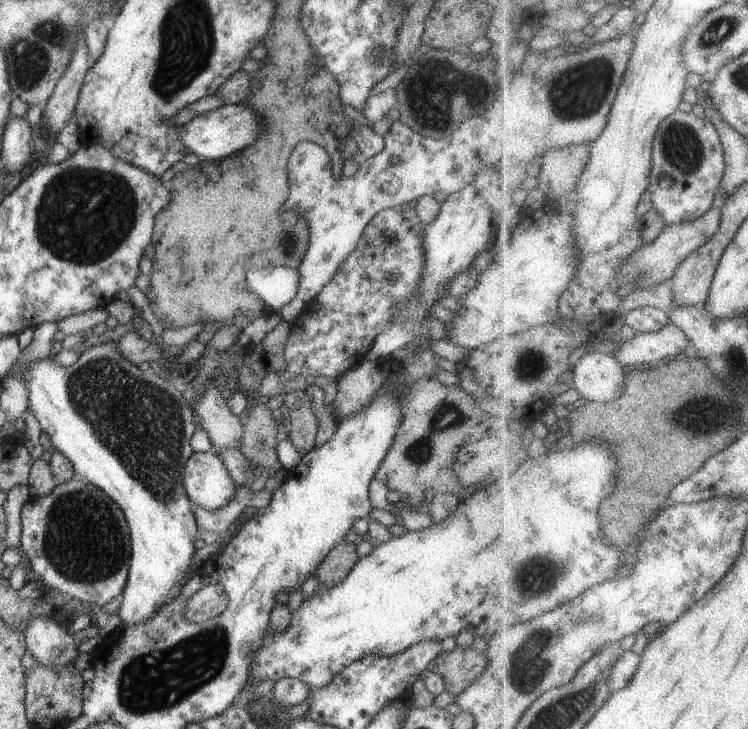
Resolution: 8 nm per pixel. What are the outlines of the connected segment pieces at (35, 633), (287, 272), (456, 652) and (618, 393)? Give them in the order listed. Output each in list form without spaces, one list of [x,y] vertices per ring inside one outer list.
[[[30,616],[28,626],[24,630],[27,649],[36,663],[46,668],[62,670],[64,666],[73,664],[82,653],[72,635],[58,626],[47,616]]]
[[[288,266],[268,267],[266,270],[247,270],[246,280],[256,296],[260,296],[273,311],[279,311],[298,294],[300,274],[297,269]]]
[[[477,644],[465,650],[455,647],[449,653],[442,652],[431,667],[438,671],[444,680],[446,692],[458,695],[480,678],[486,664],[483,646]]]
[[[587,354],[574,374],[576,387],[589,401],[612,402],[622,398],[628,390],[626,367],[616,355]]]

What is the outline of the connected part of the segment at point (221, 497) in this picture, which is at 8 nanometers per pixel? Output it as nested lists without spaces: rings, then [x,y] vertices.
[[[193,452],[186,461],[182,482],[186,496],[208,512],[218,512],[238,492],[223,460],[214,452]]]

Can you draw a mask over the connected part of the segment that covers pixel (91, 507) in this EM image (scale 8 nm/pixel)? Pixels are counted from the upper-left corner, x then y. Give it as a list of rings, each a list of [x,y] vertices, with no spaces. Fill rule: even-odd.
[[[70,479],[56,485],[48,496],[31,497],[21,510],[20,548],[26,554],[36,581],[74,600],[102,607],[117,598],[128,578],[131,540],[124,514],[116,502],[92,484]]]

